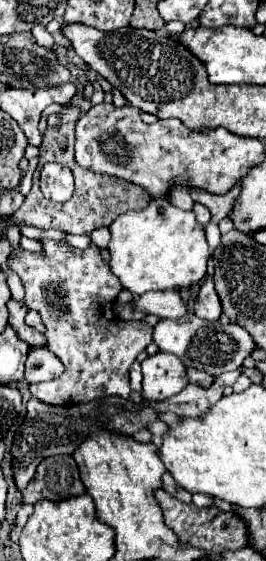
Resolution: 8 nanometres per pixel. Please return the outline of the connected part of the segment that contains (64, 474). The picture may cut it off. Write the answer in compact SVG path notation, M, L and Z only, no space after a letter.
M70 454L50 456L40 462L34 478L22 490L24 502L40 500L66 500L72 496L82 496L84 484L80 480L76 462Z

